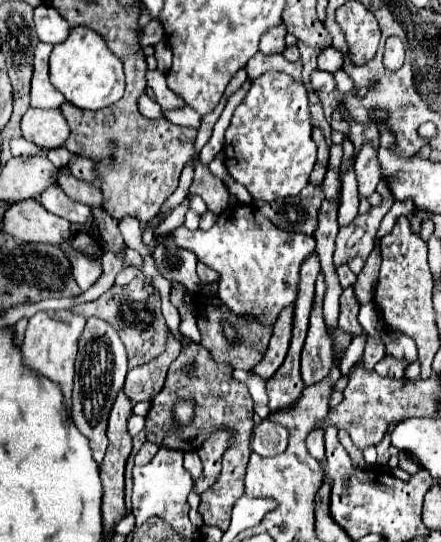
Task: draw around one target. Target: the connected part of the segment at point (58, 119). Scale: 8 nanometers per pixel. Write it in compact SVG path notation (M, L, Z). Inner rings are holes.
M29 108L21 120L21 130L25 140L49 150L63 146L69 136L69 126L59 110Z

